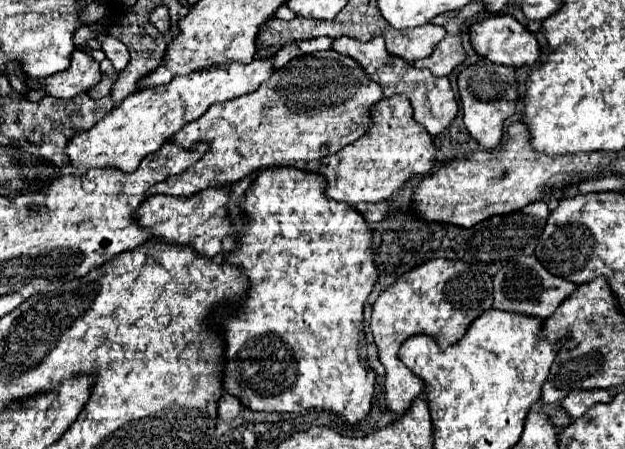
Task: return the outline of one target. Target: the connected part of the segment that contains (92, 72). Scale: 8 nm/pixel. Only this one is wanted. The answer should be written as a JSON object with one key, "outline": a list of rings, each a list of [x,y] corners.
{"outline":[[[75,50],[71,58],[71,66],[59,74],[51,74],[45,78],[31,78],[21,72],[21,76],[27,88],[33,88],[33,90],[39,88],[49,96],[69,100],[81,92],[87,92],[91,86],[95,86],[101,78],[101,70],[99,70],[99,62],[95,62],[89,54]]]}

